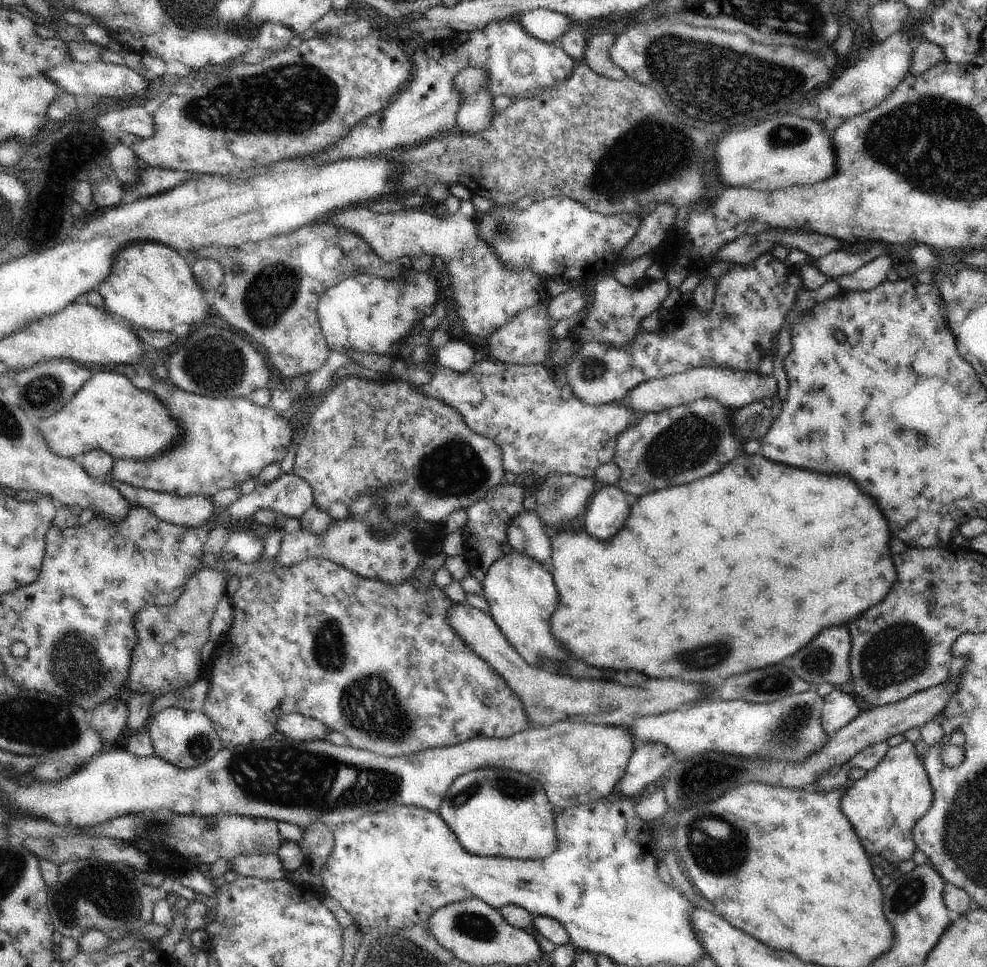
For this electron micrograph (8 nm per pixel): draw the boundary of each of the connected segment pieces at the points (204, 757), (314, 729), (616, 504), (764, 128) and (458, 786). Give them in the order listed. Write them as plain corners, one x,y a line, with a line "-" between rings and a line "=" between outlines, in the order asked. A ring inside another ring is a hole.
169,707
153,716
148,725
154,755
164,758
182,770
202,766
223,749
222,740
206,712
=
302,713
282,715
276,728
284,736
300,742
327,741
328,732
334,732
334,730
326,728
326,725
322,726
322,722
304,716
=
618,484
604,486
594,494
587,508
583,527
592,538
606,542
620,532
620,528
630,516
630,505
626,495
628,493
=
782,116
732,132
722,138
714,150
718,180
726,189
774,192
796,185
818,184
836,174
836,152
832,138
824,134
824,124
800,116
=
479,768
467,772
452,782
438,813
470,854
535,861
548,858
556,850
554,807
548,802
542,784
523,772
508,768

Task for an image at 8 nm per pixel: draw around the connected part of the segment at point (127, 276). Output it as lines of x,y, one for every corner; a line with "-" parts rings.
130,242
130,244
126,248
118,250
114,264
112,264
112,272
98,286
106,309
111,314
123,319
128,324
162,332
172,332
180,324
190,324
194,328
209,314
212,314
213,300
207,296
209,294
200,285
201,282
192,278
194,276
192,268
188,266
188,262
184,262
184,258
178,252
174,252
166,246
160,246
160,244
152,244
152,242
142,242
142,244

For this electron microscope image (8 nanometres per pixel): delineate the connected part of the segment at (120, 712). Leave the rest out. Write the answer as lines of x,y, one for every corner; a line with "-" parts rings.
124,702
100,704
93,712
94,730
104,740
104,751
120,746
127,734
126,725
129,717
129,706

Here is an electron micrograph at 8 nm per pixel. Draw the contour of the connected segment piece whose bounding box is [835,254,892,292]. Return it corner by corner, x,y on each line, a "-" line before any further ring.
889,255
878,256
862,266
860,270
856,270
854,274
848,274
848,276
840,276
835,278
836,282
840,285
842,290
854,292
854,290
872,290
876,288
876,285
880,282
887,280
888,272
892,268
892,258

